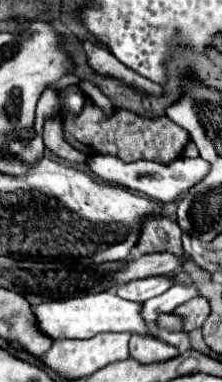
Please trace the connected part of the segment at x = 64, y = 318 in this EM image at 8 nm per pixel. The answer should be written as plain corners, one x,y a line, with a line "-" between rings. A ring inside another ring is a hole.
102,291
82,297
72,297
66,301
48,301
38,307
34,307
34,313
38,317
38,327
48,337
66,337
66,339
90,339
98,333
116,333
116,331
128,331
146,335
148,323
142,317
142,303
128,301
118,297
114,291

